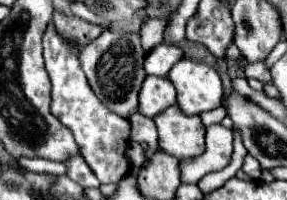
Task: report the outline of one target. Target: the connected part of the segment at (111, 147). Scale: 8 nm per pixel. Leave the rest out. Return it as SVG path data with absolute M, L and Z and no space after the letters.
M50 21L46 27L46 33L42 35L43 58L46 61L46 71L52 81L52 115L72 131L80 155L88 163L88 167L94 171L94 175L100 179L100 183L112 183L120 181L130 173L130 161L126 157L128 139L130 139L130 121L122 118L94 95L82 67L80 67L80 47L64 39L54 23Z

